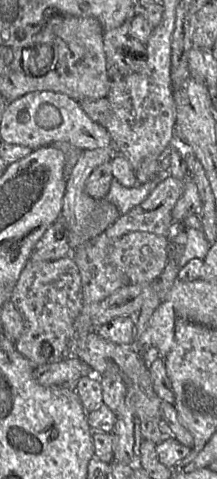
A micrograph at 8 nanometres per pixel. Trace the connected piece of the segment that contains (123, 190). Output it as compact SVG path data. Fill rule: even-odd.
M113 180L105 200L114 204L119 212L124 215L140 205L152 192L160 180L149 180L145 183L138 182L134 187L124 187L117 180Z

